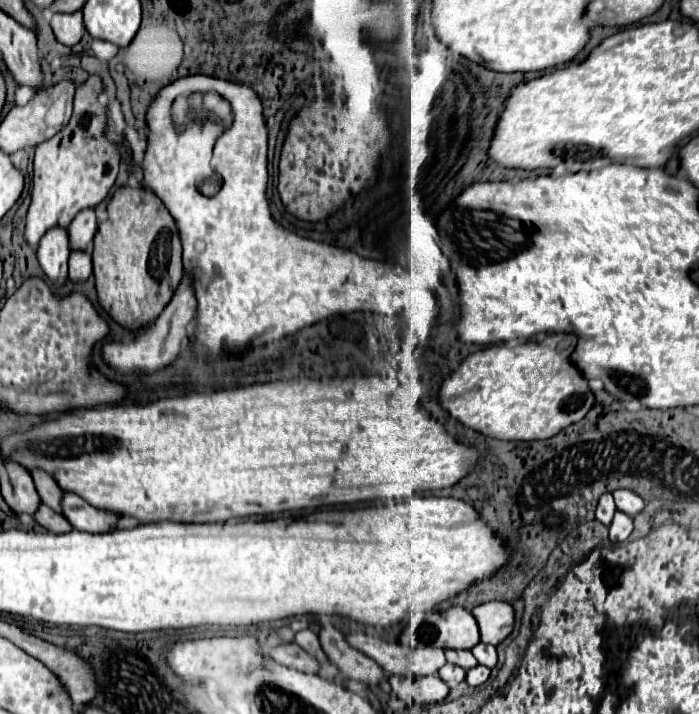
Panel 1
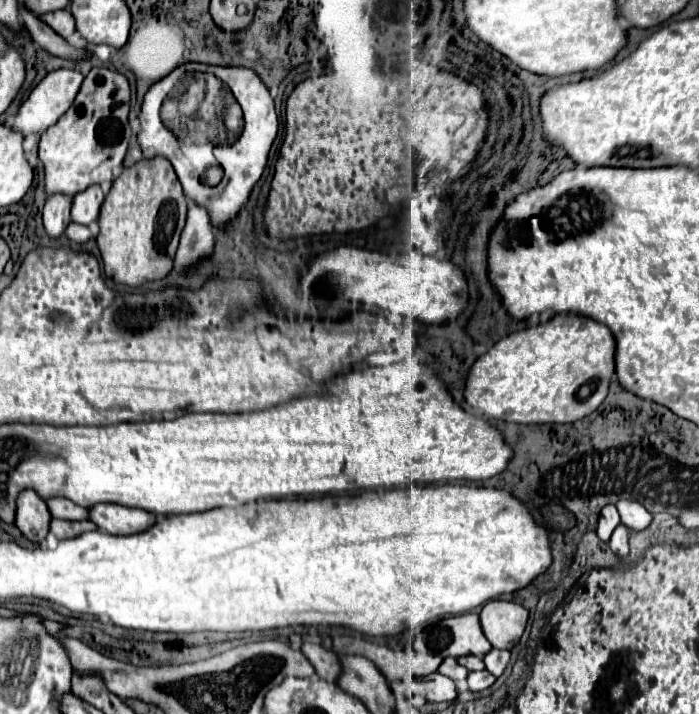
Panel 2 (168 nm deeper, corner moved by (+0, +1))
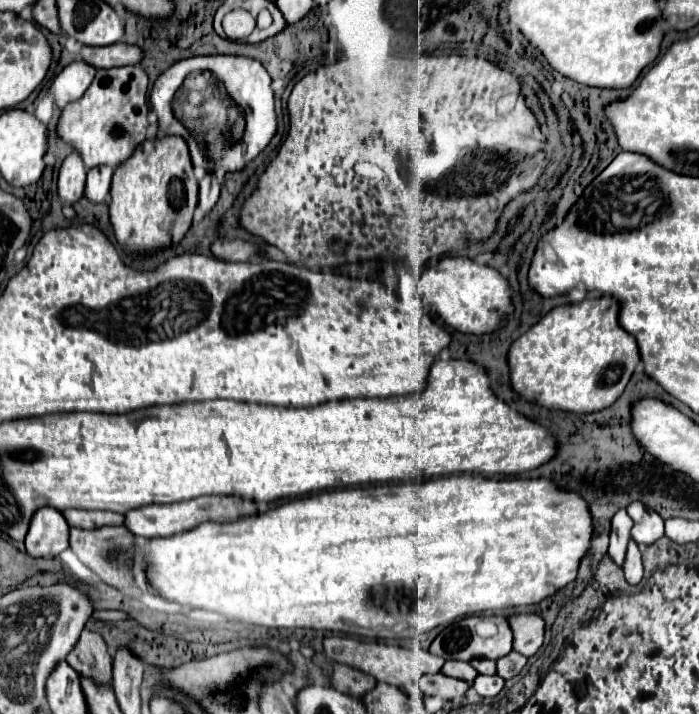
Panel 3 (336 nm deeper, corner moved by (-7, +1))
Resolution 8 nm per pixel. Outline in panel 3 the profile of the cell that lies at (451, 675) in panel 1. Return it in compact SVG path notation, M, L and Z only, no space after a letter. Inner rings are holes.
M448 660L444 666L442 666L442 672L446 676L452 676L452 678L460 678L460 680L466 680L472 684L472 680L478 676L478 672L468 664L468 662L460 662L460 660Z

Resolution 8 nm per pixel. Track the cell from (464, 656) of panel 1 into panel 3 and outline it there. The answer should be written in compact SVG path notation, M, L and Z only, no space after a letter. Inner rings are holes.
M478 658L478 660L470 660L470 664L478 670L478 674L496 674L496 662L494 660Z

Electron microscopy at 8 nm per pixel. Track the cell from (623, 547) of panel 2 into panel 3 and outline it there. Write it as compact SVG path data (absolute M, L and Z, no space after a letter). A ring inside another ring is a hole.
M628 542L626 558L624 558L624 576L630 584L638 584L642 580L642 560L640 560L640 548L636 542Z

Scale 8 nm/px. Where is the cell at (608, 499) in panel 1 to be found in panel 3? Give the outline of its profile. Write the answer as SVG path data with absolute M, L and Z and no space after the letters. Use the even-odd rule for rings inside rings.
M618 510L612 518L612 528L610 528L610 546L608 554L610 558L622 566L624 554L626 554L626 544L630 540L630 528L632 528L632 518L628 516L626 510Z

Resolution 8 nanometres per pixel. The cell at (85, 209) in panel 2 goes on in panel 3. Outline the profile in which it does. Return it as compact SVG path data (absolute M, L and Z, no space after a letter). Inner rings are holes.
M102 166L96 170L88 172L86 178L86 188L84 188L84 196L92 202L92 204L104 204L110 192L110 178L112 178L112 168Z

